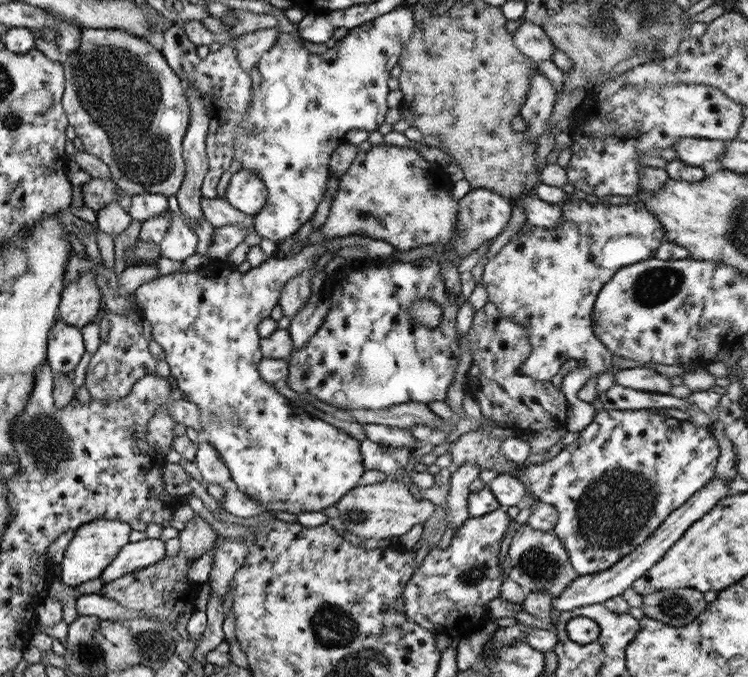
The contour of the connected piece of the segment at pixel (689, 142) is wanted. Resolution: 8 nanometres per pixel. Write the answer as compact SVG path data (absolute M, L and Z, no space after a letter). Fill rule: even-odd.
M683 137L673 142L670 148L680 162L703 168L705 163L720 161L726 144L725 140Z

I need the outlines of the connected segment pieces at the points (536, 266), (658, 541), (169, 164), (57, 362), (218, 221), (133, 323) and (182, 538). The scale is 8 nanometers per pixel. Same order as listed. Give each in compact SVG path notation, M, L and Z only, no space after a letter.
M570 200L562 201L559 205L561 219L555 227L533 227L524 222L519 231L483 265L481 274L481 284L488 302L495 305L503 318L509 318L525 328L531 350L523 360L520 371L539 382L547 382L551 376L555 376L559 366L569 358L583 360L593 375L611 368L613 354L597 340L591 326L591 310L599 289L620 268L653 258L655 249L665 240L659 220L636 203L603 205Z
M713 476L709 483L706 483L700 490L692 495L679 509L671 512L662 522L661 525L647 538L637 549L630 554L621 558L616 564L608 567L603 573L578 575L557 598L551 599L551 610L554 616L561 611L568 611L578 606L590 604L599 604L603 601L623 594L627 587L639 576L643 576L651 566L654 566L664 555L667 550L679 540L683 532L689 528L693 522L696 522L719 502L727 496L728 484L726 481L719 480Z
M83 29L78 50L61 59L65 87L61 106L73 126L83 151L105 163L110 178L128 195L143 193L175 196L184 176L182 139L189 122L189 108L182 81L169 68L160 52L122 29Z
M56 317L47 334L47 363L50 368L63 374L72 372L83 354L85 347L80 329L67 326Z
M215 197L212 199L200 198L200 209L202 217L211 224L213 228L227 224L237 224L245 228L247 232L252 231L252 215L246 215L235 210L224 198Z
M141 311L129 314L105 312L99 324L99 346L88 360L83 385L90 398L115 401L123 398L139 378L155 373L155 360L149 353L150 324Z
M197 514L186 522L186 526L179 531L177 536L180 542L180 550L184 556L195 561L208 551L215 550L217 536L211 526L207 525Z

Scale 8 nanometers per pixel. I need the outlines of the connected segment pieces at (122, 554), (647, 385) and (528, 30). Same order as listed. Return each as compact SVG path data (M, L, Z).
M145 538L137 542L129 541L97 577L103 584L109 583L124 574L149 567L165 556L164 542L160 539Z
M647 367L619 369L614 373L614 380L619 386L650 393L665 394L671 388L667 376Z
M523 18L522 26L512 34L513 45L533 64L551 61L554 47L545 32Z

